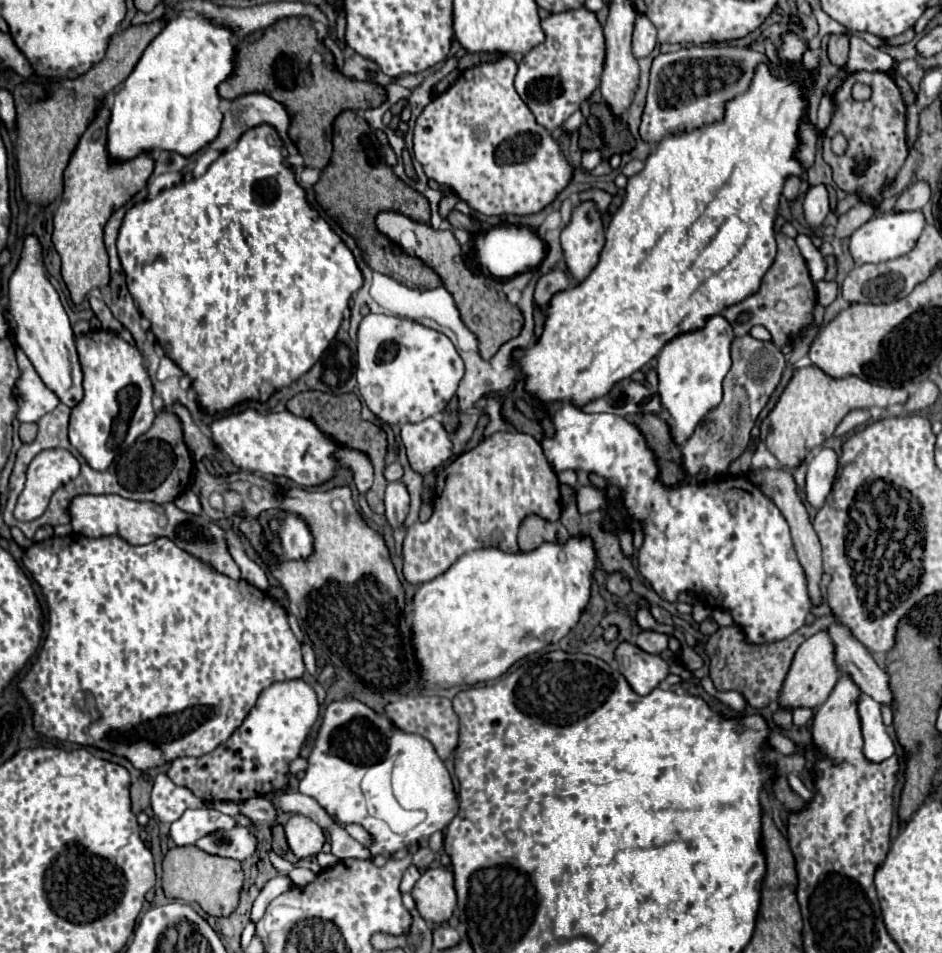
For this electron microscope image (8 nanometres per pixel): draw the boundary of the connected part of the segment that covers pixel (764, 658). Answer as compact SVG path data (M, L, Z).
M822 616L808 626L802 626L786 640L780 640L774 644L762 644L762 646L748 644L738 626L718 628L704 644L704 650L710 658L710 680L714 682L714 688L716 690L740 690L752 708L764 708L776 702L798 646L810 636L814 636L816 632L826 630L832 622L834 622L832 616Z

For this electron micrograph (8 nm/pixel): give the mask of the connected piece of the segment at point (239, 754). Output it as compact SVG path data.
M304 680L276 682L262 690L256 706L248 712L242 726L212 752L200 758L176 758L166 776L178 786L186 786L204 802L246 802L270 792L288 790L288 766L300 756L300 748L318 718L318 700Z

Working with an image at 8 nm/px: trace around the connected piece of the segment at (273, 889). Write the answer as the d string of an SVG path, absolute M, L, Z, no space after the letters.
M278 876L278 878L268 880L266 886L260 890L258 898L256 898L254 904L252 904L250 922L258 922L258 920L264 916L264 910L266 910L266 906L270 904L270 900L272 900L274 896L278 896L280 892L284 892L286 888L290 888L290 886L292 886L292 882L290 882L288 876Z

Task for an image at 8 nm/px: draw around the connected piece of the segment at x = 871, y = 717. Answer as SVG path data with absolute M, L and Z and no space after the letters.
M866 694L858 698L858 716L862 724L862 738L864 738L864 756L872 762L882 762L894 754L894 742L886 732L882 722L880 704Z

